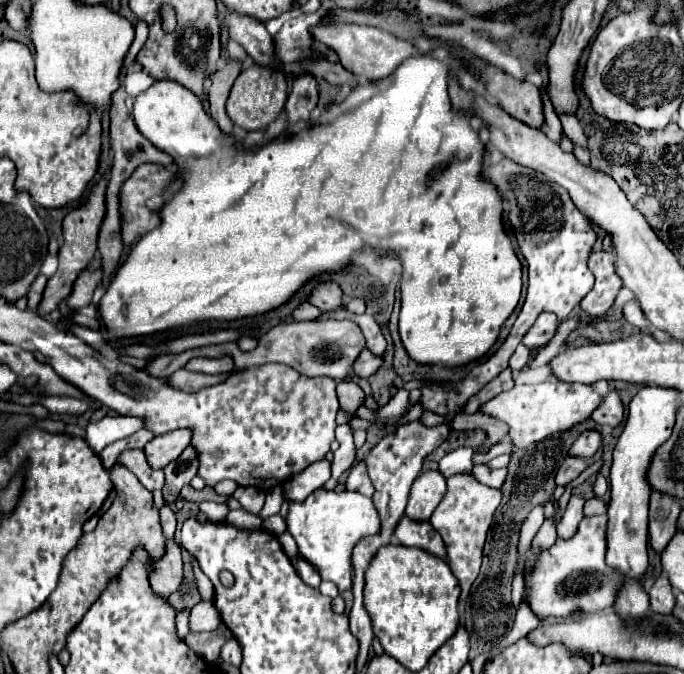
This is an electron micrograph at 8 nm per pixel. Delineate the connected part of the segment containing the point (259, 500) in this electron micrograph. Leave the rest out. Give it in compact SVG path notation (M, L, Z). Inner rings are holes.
M240 486L234 494L232 494L244 510L248 510L250 514L260 514L262 506L264 506L264 492L258 488L248 488L248 486Z

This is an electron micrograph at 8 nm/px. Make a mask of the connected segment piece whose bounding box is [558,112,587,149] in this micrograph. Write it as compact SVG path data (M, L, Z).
M558 114L558 117L563 126L566 136L576 145L579 145L587 149L587 136L584 134L584 130L580 126L575 115L572 114Z

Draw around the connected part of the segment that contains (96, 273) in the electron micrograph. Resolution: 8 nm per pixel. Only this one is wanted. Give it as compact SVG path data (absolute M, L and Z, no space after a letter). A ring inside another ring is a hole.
M84 268L80 272L80 276L76 278L74 282L74 288L72 288L72 294L66 298L66 304L70 306L72 312L78 310L78 306L88 306L92 304L92 294L96 290L96 282L102 280L102 268L98 270L88 270Z

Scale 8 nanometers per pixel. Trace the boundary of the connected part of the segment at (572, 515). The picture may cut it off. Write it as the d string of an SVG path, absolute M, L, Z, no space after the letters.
M572 496L570 498L570 506L566 508L560 524L558 524L558 536L560 538L570 538L576 534L576 528L580 524L580 520L584 518L582 508L584 508L584 498L582 496Z

